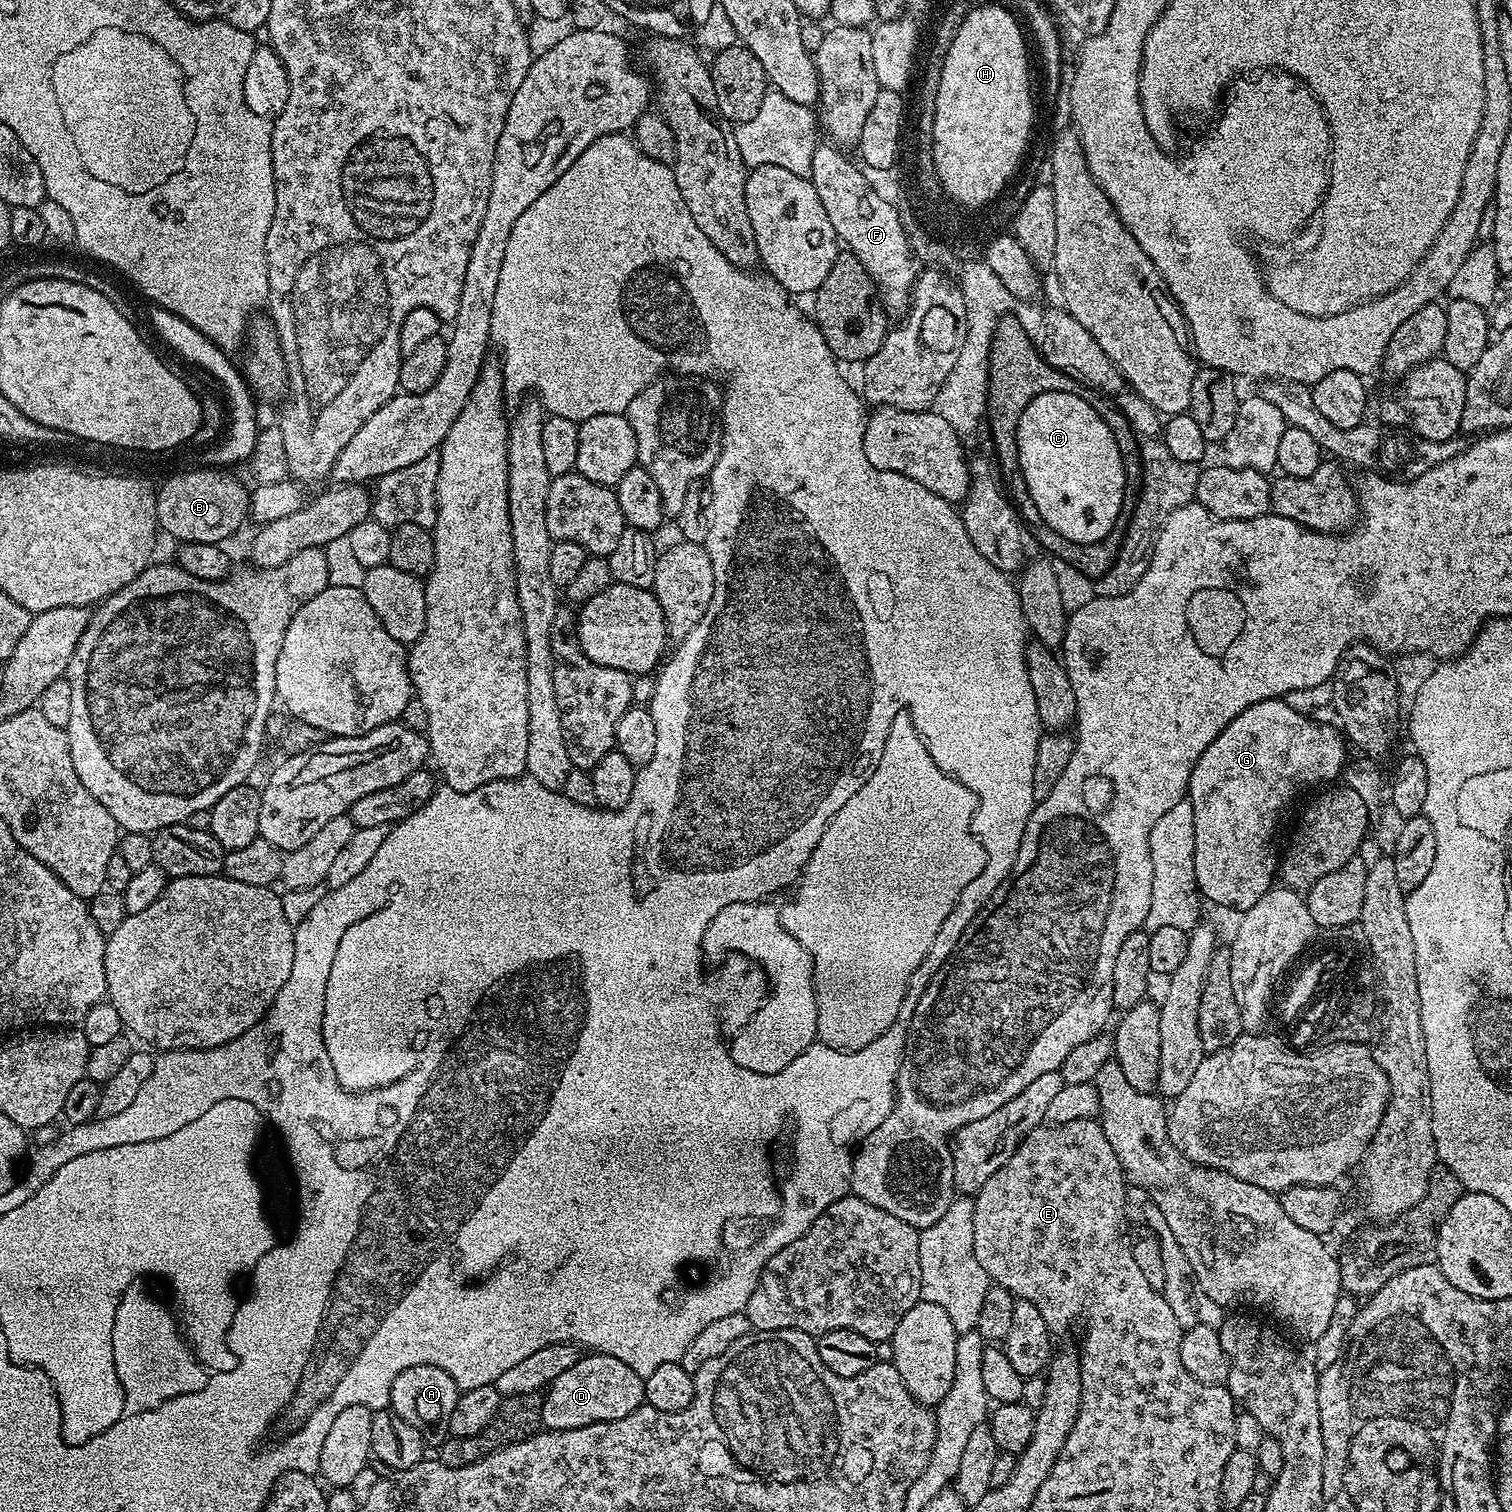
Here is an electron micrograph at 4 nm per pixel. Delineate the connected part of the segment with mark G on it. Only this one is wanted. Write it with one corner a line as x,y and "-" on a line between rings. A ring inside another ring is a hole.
1282,698
1263,700
1246,710
1242,710
1242,714
1238,714
1238,718
1234,718
1234,722
1230,722
1226,726
1226,730
1222,730
1222,734
1218,734
1218,738
1214,738
1214,742
1210,742
1210,746
1206,746
1202,758
1198,758
1198,762
1190,774
1186,799
1190,802
1190,806
1194,806
1194,878
1196,879
1196,889
1199,890
1201,897
1207,903
1209,900
1210,903
1217,904
1220,908
1233,908
1236,914
1243,914
1250,906
1254,906
1254,902
1258,902
1258,898
1262,898
1262,894
1266,894
1277,879
1278,856
1277,853
1272,853
1272,835
1276,832
1276,819
1279,818
1284,804
1291,802
1292,791
1295,790
1296,784
1325,783
1324,785
1327,785
1332,782
1327,782
1327,780
1332,780
1335,776
1337,779
1343,773
1346,767
1346,761
1344,761
1346,740
1341,729
1335,723
1332,723
1333,725
1319,724
1316,720
1319,719
1309,718
1303,712
1294,711

